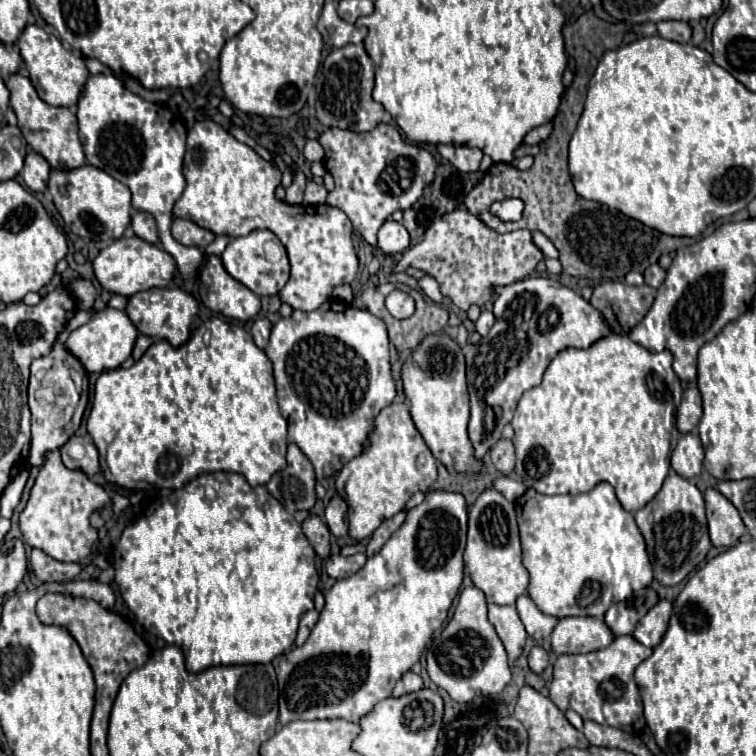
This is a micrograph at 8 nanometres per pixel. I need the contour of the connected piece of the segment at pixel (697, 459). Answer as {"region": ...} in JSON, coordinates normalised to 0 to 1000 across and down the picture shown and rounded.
{"region":[[[922,571],[903,574],[893,595],[888,598],[888,619],[909,635],[922,632],[930,622],[930,603],[933,601],[930,601],[930,587],[925,582],[925,574]]]}

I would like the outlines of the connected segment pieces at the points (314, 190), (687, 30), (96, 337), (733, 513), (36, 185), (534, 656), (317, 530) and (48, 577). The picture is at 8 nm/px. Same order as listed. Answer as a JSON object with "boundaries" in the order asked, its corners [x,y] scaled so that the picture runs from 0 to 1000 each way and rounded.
{"boundaries":[[[[409,243],[409,246],[403,249],[403,265],[401,265],[401,270],[419,272],[419,270],[427,270],[430,262],[433,262],[433,251],[430,251],[430,246]]],[[[896,26],[869,29],[869,42],[872,48],[890,53],[890,56],[901,56],[901,58],[914,53],[914,34],[909,29],[896,29]]],[[[136,407],[126,413],[126,421],[120,421],[120,426],[104,431],[104,437],[97,437],[91,442],[89,463],[94,463],[94,468],[99,468],[104,479],[110,479],[110,487],[115,492],[131,495],[136,489],[157,487],[173,471],[179,450],[181,450],[181,434],[173,429],[168,415],[152,407]]],[[[935,646],[930,656],[935,669],[935,690],[943,722],[956,722],[956,725],[970,722],[985,706],[985,693],[975,672],[946,646]]],[[[41,198],[33,206],[33,220],[28,225],[28,235],[44,254],[57,254],[62,249],[65,228],[67,228],[67,220],[54,204]]],[[[708,854],[700,865],[700,884],[708,889],[708,892],[716,892],[726,878],[726,868],[724,862],[716,857],[716,854]]],[[[409,683],[401,688],[398,693],[401,706],[406,709],[406,714],[411,717],[411,722],[417,725],[422,738],[435,738],[435,712],[438,704],[433,701],[433,693],[427,690],[427,685],[422,683]]],[[[44,725],[38,746],[41,746],[41,754],[46,757],[46,762],[54,770],[81,770],[83,772],[83,770],[97,767],[107,757],[104,746],[78,743],[78,741],[67,738],[65,733],[60,733],[52,725]]]]}

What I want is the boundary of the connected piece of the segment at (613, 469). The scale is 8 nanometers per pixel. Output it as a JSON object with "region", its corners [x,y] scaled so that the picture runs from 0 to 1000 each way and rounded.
{"region":[[[806,442],[779,460],[742,463],[724,484],[718,505],[689,524],[676,556],[684,598],[681,627],[689,638],[718,653],[769,653],[792,638],[806,638],[829,677],[851,672],[874,648],[885,627],[893,537],[898,537],[903,521],[888,479],[885,463],[861,466],[819,442]]]}

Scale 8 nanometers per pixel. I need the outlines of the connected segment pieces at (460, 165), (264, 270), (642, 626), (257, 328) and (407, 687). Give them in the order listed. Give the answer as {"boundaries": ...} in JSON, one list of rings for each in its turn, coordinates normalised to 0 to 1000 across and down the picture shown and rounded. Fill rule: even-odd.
{"boundaries":[[[[581,190],[578,201],[610,228],[631,228],[634,225],[634,214],[639,209],[639,201],[634,196],[618,196],[618,193]]],[[[335,304],[327,312],[308,315],[300,323],[298,333],[292,336],[292,344],[295,344],[298,357],[311,370],[316,370],[319,376],[324,376],[332,386],[337,386],[340,392],[361,392],[361,389],[369,389],[369,384],[382,370],[382,344],[380,344],[377,325],[356,304]]],[[[872,794],[843,825],[843,831],[837,833],[837,841],[858,857],[866,857],[885,825],[885,815],[888,815],[888,796],[885,794]]],[[[340,421],[332,431],[332,444],[343,460],[351,460],[356,452],[356,439],[358,439],[358,426],[353,421]]],[[[541,886],[541,889],[536,889],[533,897],[522,905],[520,921],[533,921],[533,918],[541,918],[541,915],[552,915],[552,913],[557,913],[557,910],[560,910],[557,894]]]]}

